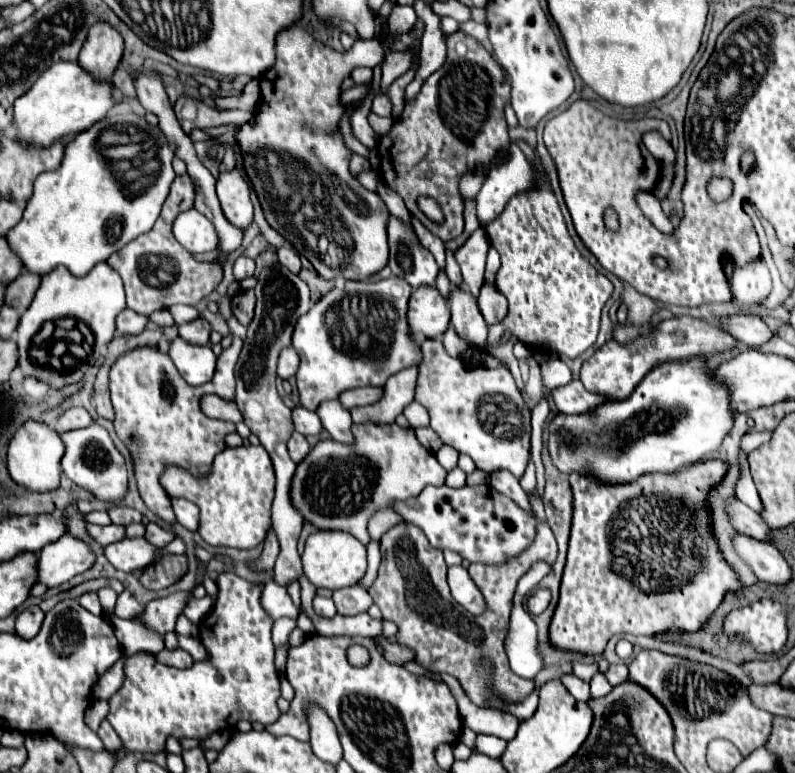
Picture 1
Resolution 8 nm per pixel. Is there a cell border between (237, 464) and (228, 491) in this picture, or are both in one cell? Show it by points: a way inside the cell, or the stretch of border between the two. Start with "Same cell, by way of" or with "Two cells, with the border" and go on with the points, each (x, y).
Same cell, by way of (229, 476)

